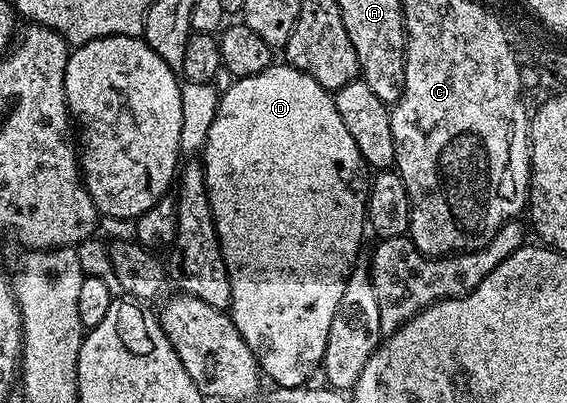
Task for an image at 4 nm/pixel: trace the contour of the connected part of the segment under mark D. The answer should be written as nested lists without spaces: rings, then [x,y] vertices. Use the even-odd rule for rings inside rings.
[[[271,65],[264,73],[256,73],[252,77],[234,79],[231,87],[221,92],[221,99],[216,109],[215,121],[208,130],[206,145],[200,154],[200,162],[206,168],[206,188],[212,205],[212,217],[216,225],[216,233],[220,241],[220,249],[224,253],[224,261],[230,278],[232,301],[228,308],[231,321],[236,325],[240,337],[252,349],[261,374],[271,379],[271,384],[280,387],[304,387],[321,368],[324,349],[328,345],[328,328],[332,325],[332,317],[336,313],[336,305],[344,294],[344,285],[350,276],[354,262],[360,257],[358,251],[362,247],[362,230],[366,231],[368,168],[360,157],[360,149],[356,149],[356,141],[348,134],[344,120],[334,104],[334,97],[320,86],[312,77],[289,65]]]

